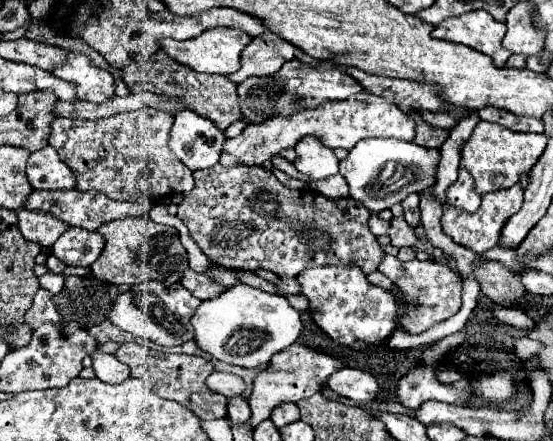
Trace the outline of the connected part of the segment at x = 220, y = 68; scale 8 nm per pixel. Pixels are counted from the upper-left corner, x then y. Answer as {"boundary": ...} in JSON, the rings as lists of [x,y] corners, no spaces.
{"boundary":[[[210,28],[204,34],[200,34],[198,38],[192,40],[184,40],[184,42],[176,42],[172,38],[162,40],[164,52],[174,58],[176,62],[194,68],[196,72],[206,72],[206,74],[234,74],[240,68],[240,54],[242,50],[252,42],[252,36],[246,34],[244,30],[238,28]]]}

